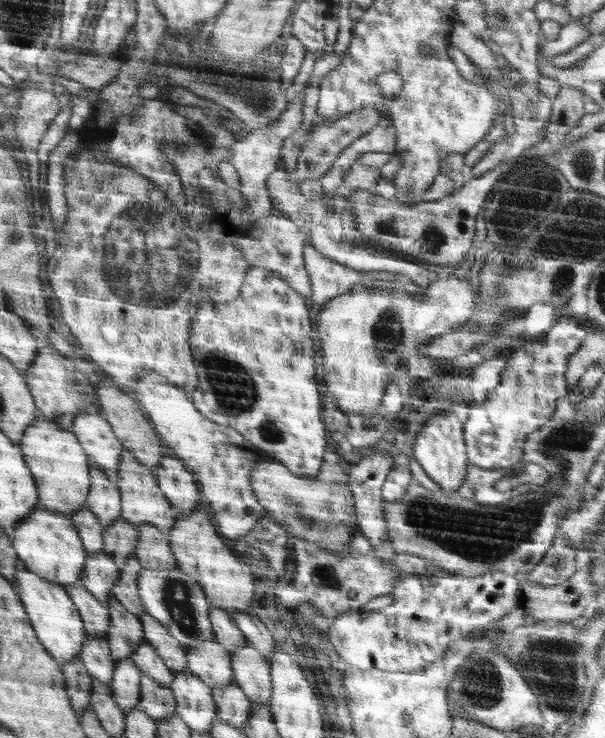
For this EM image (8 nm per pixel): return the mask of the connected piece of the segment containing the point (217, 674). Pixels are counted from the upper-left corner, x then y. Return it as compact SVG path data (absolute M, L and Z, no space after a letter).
M207 640L184 649L187 670L201 678L211 689L227 687L234 681L229 652L219 642Z

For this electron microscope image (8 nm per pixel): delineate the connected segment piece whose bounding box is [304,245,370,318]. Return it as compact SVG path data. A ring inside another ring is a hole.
M305 246L304 264L306 264L306 271L311 280L312 291L309 300L312 302L313 316L316 318L322 310L322 306L328 300L332 300L332 297L340 296L340 294L348 292L353 284L370 278L370 274L356 272L356 270L336 263L326 256L320 256L318 252L314 252L312 246Z

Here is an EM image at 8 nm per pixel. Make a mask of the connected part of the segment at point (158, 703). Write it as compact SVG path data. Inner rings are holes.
M141 673L138 706L154 722L160 722L160 720L168 718L168 715L176 713L176 703L173 692L166 685Z

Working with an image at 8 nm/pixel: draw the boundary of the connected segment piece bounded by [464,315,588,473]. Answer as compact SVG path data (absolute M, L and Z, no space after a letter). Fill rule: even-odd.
M560 315L552 330L512 354L500 383L489 394L488 400L469 406L464 438L467 438L467 455L472 465L483 468L485 473L490 469L510 468L512 464L523 461L527 439L538 426L550 420L556 410L556 400L566 396L566 364L584 342L588 334L586 330L588 328L578 324L574 316Z

